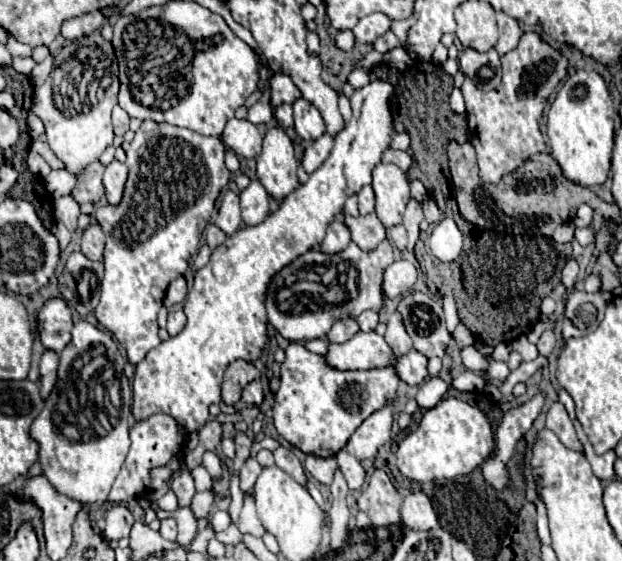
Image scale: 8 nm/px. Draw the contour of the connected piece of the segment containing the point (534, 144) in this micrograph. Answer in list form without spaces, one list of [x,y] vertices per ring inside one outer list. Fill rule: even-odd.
[[[524,32],[520,44],[502,56],[502,72],[502,84],[490,92],[476,90],[468,76],[462,84],[466,116],[470,122],[470,142],[478,154],[480,176],[488,182],[496,182],[508,172],[514,172],[530,156],[546,152],[546,142],[540,132],[540,118],[544,102],[568,72],[568,58],[546,44],[540,34]]]

